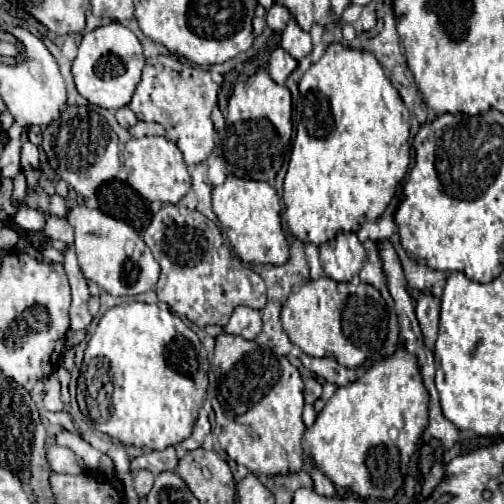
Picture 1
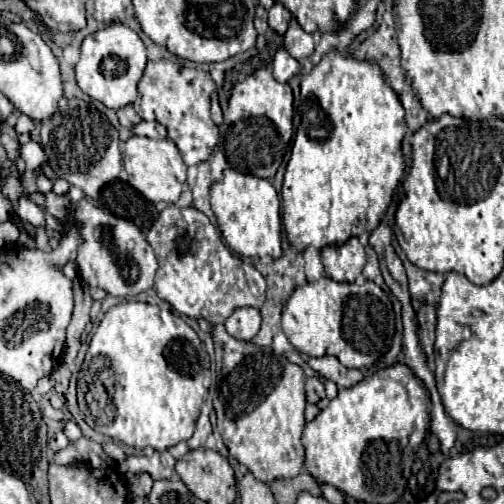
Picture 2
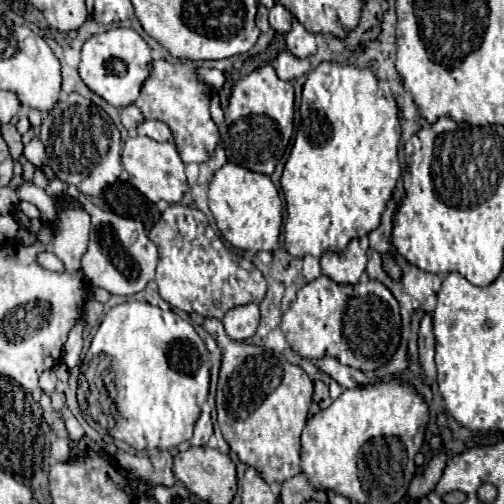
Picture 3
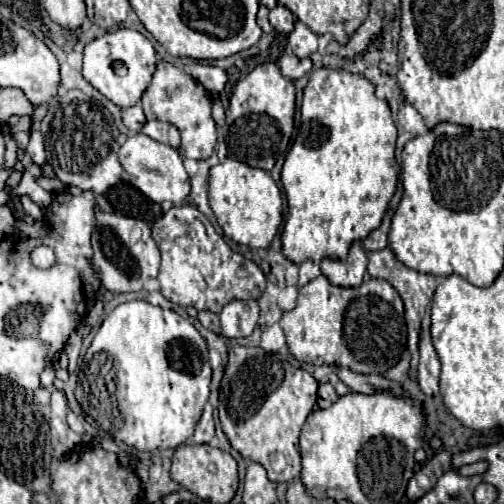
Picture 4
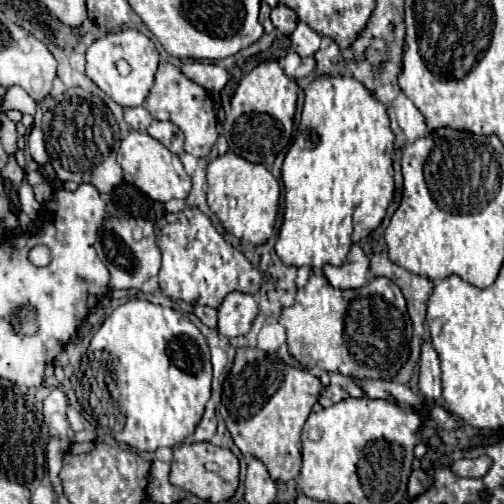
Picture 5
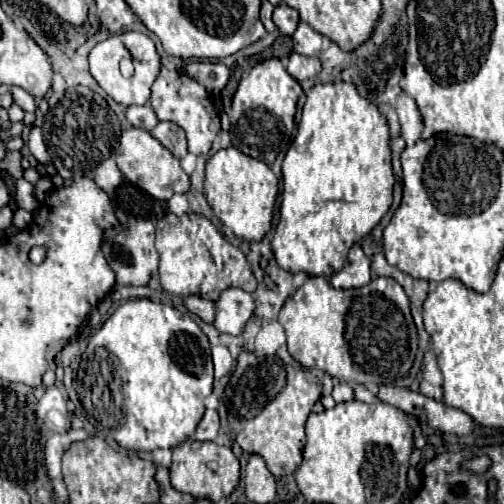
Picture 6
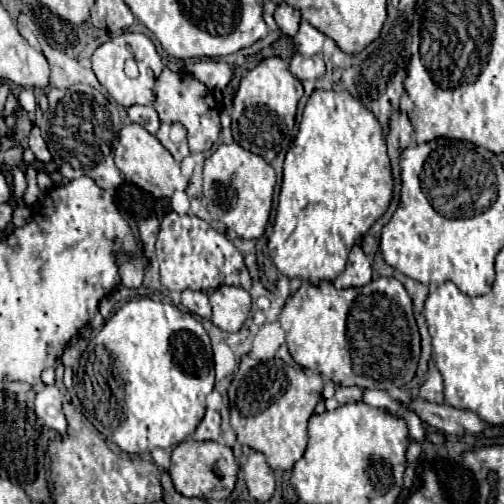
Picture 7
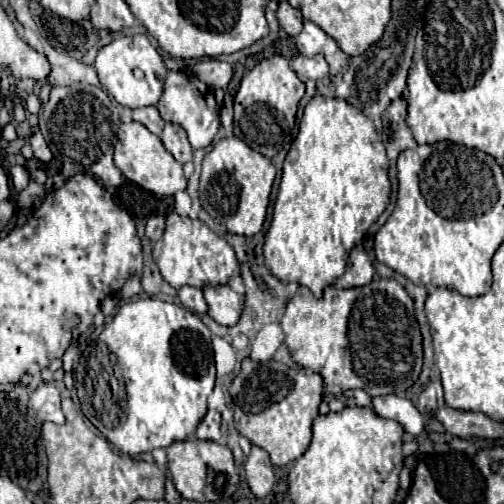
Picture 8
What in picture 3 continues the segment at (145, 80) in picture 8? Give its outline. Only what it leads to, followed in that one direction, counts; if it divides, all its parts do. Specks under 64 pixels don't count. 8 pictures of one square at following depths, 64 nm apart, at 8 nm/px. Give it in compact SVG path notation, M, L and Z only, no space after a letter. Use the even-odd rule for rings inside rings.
M122 26L110 28L110 30L100 32L84 42L82 62L78 66L78 72L80 72L82 82L94 94L104 98L114 108L124 108L124 106L130 106L138 98L142 82L150 74L150 48L142 40L142 36L138 32L134 32L132 28L122 28ZM116 58L126 66L126 74L122 74L122 76L118 76L114 72Z

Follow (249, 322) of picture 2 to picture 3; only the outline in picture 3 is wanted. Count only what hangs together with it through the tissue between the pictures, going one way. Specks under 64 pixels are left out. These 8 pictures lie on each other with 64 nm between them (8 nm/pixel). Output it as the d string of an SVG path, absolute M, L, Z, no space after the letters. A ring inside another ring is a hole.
M246 304L246 306L236 306L226 312L222 318L222 324L226 328L226 334L232 340L248 340L256 334L260 322L260 312L256 304Z

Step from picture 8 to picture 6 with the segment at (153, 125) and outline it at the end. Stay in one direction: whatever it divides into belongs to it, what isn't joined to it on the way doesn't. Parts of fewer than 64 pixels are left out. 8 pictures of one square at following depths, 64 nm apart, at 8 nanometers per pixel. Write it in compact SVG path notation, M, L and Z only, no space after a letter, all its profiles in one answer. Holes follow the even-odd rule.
M146 104L146 106L130 106L126 110L126 120L136 126L136 128L142 128L142 130L152 130L158 122L154 110Z

